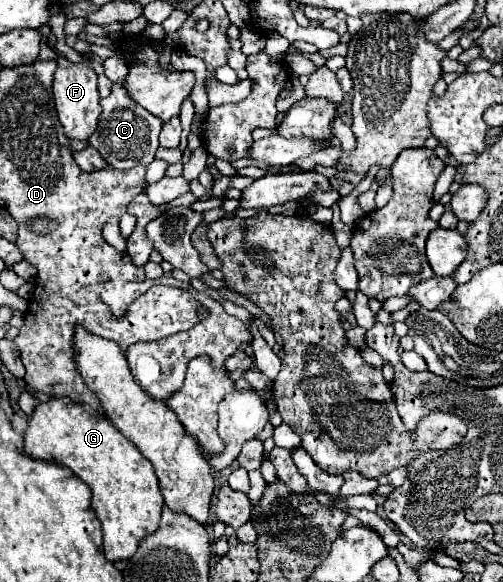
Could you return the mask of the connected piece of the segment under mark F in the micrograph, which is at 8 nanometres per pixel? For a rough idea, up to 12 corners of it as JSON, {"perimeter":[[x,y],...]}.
{"perimeter":[[91,56],[57,68],[53,98],[67,138],[87,140],[101,106]]}

